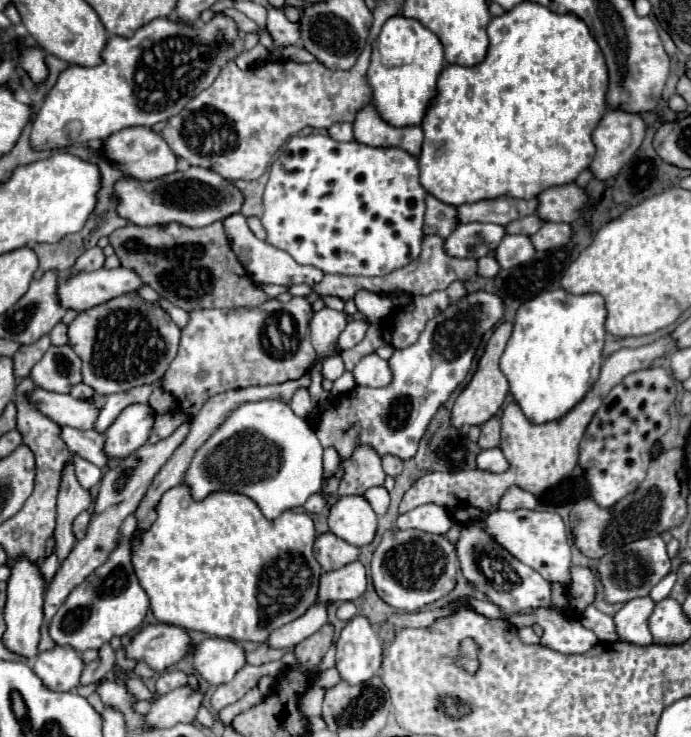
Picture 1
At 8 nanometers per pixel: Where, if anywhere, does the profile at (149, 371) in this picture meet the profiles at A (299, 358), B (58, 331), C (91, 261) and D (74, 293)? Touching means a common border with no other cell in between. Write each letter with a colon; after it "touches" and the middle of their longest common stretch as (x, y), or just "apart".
A: touches (174, 357)
B: touches (66, 333)
C: apart
D: touches (106, 301)

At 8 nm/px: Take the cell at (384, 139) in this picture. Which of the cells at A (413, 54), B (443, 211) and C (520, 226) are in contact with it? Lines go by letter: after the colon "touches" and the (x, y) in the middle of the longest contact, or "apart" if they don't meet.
A: touches (389, 123)
B: apart
C: apart

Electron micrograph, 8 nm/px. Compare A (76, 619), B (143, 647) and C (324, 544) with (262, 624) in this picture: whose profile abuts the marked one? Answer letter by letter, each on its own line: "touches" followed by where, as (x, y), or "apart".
A: touches (137, 576)
B: touches (174, 625)
C: touches (315, 556)

